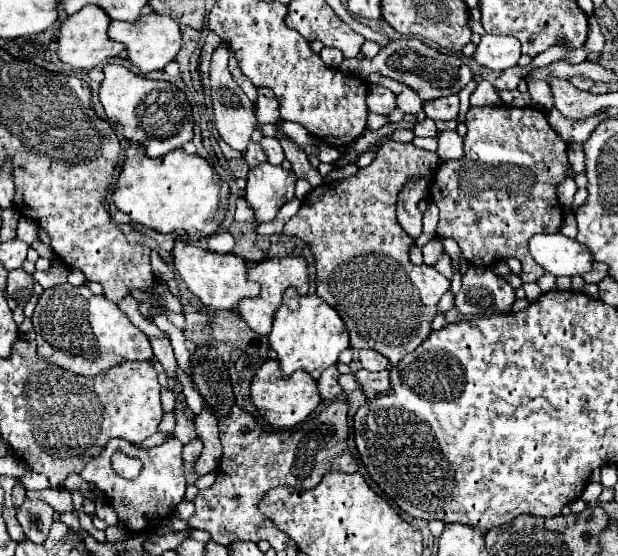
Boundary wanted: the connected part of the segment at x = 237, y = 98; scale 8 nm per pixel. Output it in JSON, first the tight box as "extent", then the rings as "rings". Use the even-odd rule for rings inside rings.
{"extent":[211,44,255,154],"rings":[[[221,44],[211,60],[211,96],[213,96],[213,110],[215,110],[215,124],[217,130],[233,150],[245,154],[247,146],[251,144],[251,134],[255,130],[255,110],[251,100],[243,94],[243,90],[235,84],[231,74],[227,72],[227,62],[229,62],[229,50],[225,44]]]}

